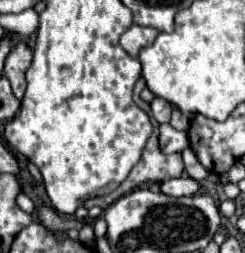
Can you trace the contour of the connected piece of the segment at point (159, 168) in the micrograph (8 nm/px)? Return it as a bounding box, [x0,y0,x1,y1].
[84,118,184,208]

